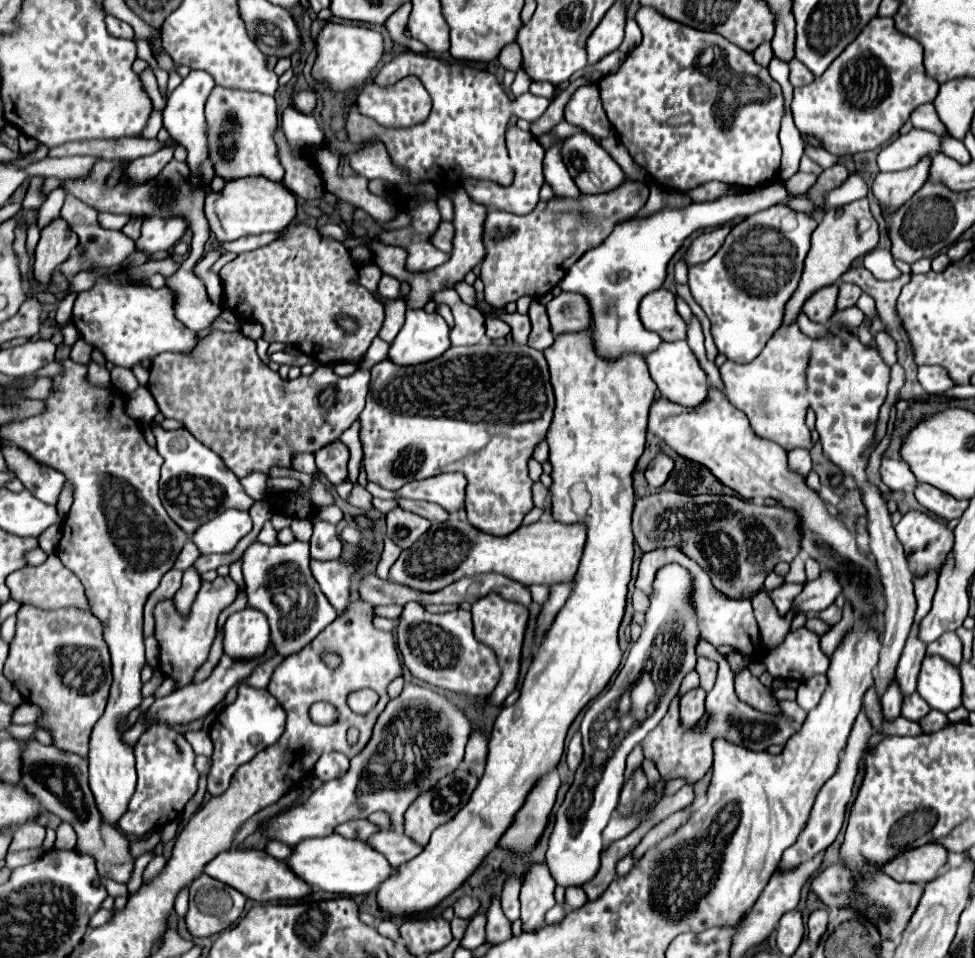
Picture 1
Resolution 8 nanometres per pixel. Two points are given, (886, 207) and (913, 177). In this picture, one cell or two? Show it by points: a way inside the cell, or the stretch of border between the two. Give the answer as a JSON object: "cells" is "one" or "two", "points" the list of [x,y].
{"cells":"one","points":[[902,186]]}

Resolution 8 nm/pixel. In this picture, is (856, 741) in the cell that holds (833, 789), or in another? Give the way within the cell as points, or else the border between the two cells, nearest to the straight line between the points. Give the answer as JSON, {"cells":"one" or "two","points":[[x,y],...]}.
{"cells":"one","points":[[848,767]]}

